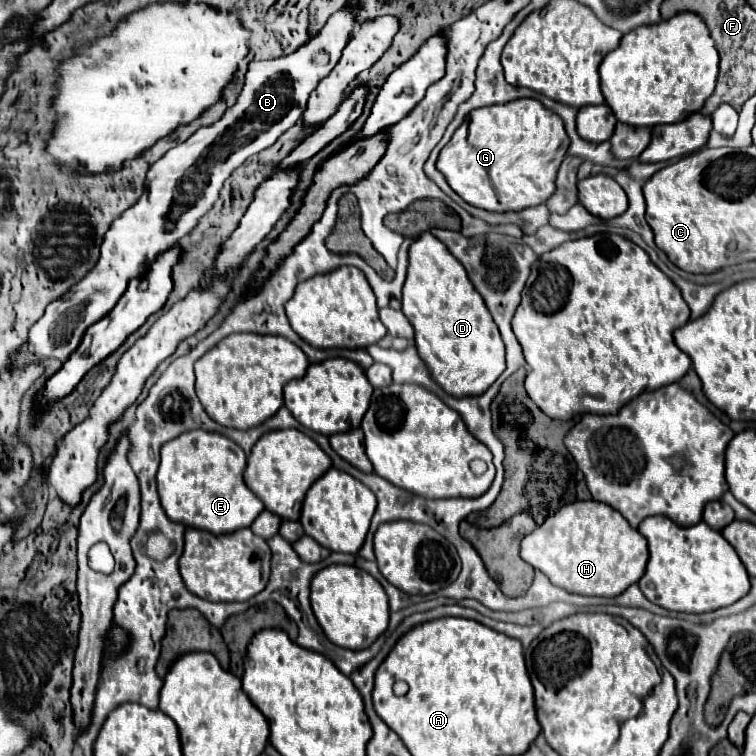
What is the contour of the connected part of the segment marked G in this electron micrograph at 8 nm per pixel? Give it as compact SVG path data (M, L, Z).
M537 99L475 109L441 149L437 169L467 203L487 211L521 211L545 203L555 193L559 165L569 139L559 115Z

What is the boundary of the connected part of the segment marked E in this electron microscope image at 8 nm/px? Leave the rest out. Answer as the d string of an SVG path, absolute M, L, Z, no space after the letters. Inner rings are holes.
M193 429L167 441L161 447L157 487L169 519L185 523L187 527L211 531L213 535L249 527L263 511L263 503L243 481L245 463L247 457L243 449L219 433Z

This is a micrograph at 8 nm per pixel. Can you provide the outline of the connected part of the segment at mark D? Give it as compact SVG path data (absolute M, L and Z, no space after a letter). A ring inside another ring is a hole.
M423 233L409 247L403 313L415 329L421 359L447 393L455 397L485 393L505 371L505 347L483 297L475 291L463 265L431 233Z

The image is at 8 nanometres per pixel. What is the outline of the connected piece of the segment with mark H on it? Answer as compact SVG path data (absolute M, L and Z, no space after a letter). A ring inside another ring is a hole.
M591 499L563 505L535 527L533 533L525 535L521 541L521 557L565 591L615 597L641 579L649 551L643 535L633 529L617 509Z

